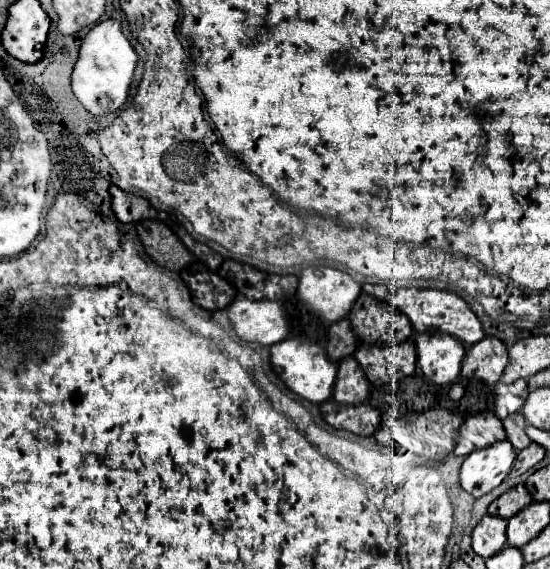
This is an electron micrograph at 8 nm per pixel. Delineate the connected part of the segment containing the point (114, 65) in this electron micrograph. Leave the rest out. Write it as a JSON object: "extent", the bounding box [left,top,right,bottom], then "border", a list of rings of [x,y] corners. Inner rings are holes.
{"extent":[72,20,138,116],"border":[[[118,20],[98,22],[80,44],[80,56],[72,70],[72,92],[80,100],[80,104],[94,116],[104,116],[108,112],[116,112],[128,98],[128,88],[134,76],[138,56],[128,42],[128,38],[120,30]]]}

